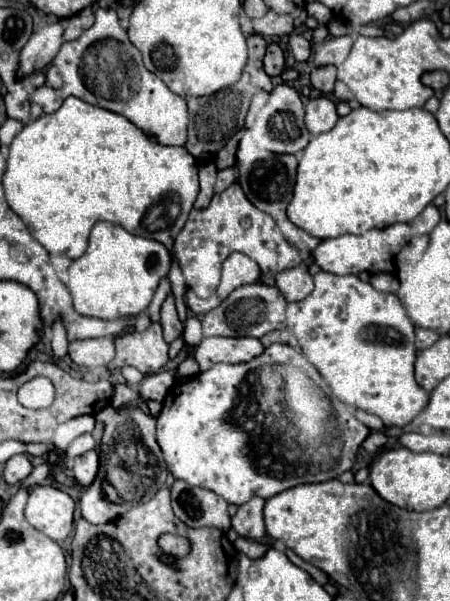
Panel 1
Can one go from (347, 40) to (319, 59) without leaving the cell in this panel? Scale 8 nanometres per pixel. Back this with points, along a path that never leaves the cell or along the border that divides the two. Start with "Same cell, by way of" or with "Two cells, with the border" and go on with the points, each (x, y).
Same cell, by way of (340, 45)

